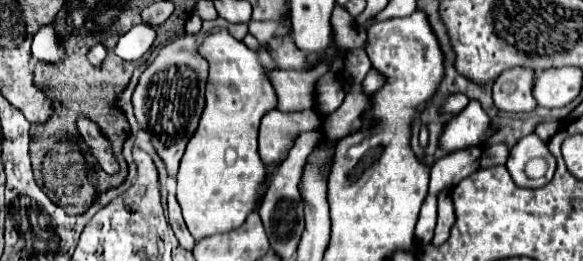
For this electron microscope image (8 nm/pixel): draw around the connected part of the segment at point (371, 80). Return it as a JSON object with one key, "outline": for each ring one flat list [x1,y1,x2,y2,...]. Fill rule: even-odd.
{"outline":[[371,68,369,73,367,73,367,77,365,77,365,81,363,81,363,87,365,87,367,93,375,93,377,89,381,89,385,81,386,78,382,74]]}

